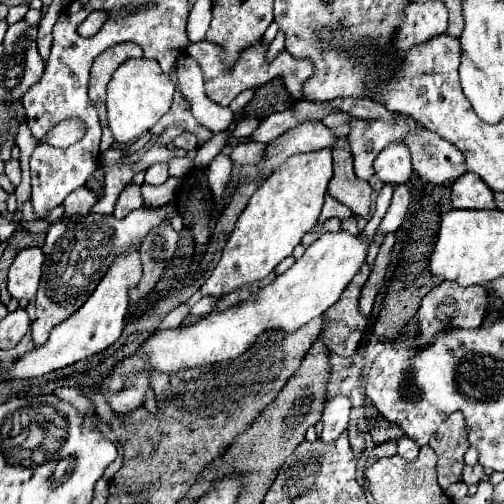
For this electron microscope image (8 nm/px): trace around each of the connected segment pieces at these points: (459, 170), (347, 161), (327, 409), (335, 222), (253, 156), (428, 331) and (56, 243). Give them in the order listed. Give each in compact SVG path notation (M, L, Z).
M416 126L406 136L406 146L412 152L414 170L424 182L444 184L464 174L464 156L456 146L448 144L436 132Z
M334 146L332 156L334 156L334 178L328 184L328 194L338 202L346 204L348 208L352 208L356 216L362 216L368 220L370 204L372 204L370 184L356 178L350 150L342 146Z
M334 396L326 400L324 404L324 430L322 436L324 442L334 442L346 428L348 428L348 416L350 416L350 400L346 396Z
M330 218L330 220L326 220L324 224L318 224L312 232L308 232L304 238L302 238L302 244L304 246L310 246L312 242L316 242L322 234L326 234L326 232L340 232L340 220L338 218Z
M250 142L250 144L238 144L236 148L234 148L234 152L232 152L232 162L236 162L236 164L240 164L240 166L244 166L244 164L258 164L262 158L264 158L264 154L266 154L266 150L264 150L266 146L264 144L258 144L258 142Z
M442 282L428 296L424 296L420 310L418 310L418 326L420 326L420 340L418 348L430 344L432 336L452 330L452 328L478 328L484 320L486 312L486 290L482 286L468 286L462 288L456 282Z
M166 206L162 208L138 208L126 218L116 220L106 214L90 214L80 220L58 220L50 226L44 244L44 270L40 288L36 294L36 320L32 322L34 346L46 344L50 330L70 318L94 292L108 266L130 244L140 244L144 236L166 218Z

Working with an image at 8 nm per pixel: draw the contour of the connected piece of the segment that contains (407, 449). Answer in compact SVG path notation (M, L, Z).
M408 436L398 440L398 454L408 462L414 462L418 458L418 450L420 446L416 446L416 442L412 442Z

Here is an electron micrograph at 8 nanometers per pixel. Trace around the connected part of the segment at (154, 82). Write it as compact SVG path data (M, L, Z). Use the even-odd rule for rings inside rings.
M134 58L124 62L108 84L108 126L114 138L126 146L146 134L168 110L174 96L174 82L166 76L156 60Z

